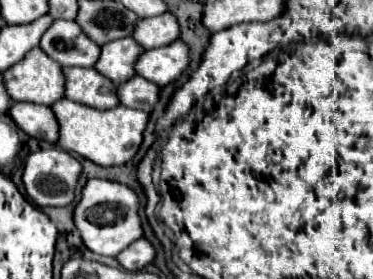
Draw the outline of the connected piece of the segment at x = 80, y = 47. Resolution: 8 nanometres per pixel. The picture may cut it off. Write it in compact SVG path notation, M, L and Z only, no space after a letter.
M53 21L39 47L63 67L93 67L99 59L99 47L83 35L75 21Z

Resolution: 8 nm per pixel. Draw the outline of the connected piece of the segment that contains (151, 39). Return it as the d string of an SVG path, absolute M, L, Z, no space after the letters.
M161 13L157 17L139 19L137 31L133 33L133 39L143 49L155 49L173 43L179 37L179 23L171 13Z

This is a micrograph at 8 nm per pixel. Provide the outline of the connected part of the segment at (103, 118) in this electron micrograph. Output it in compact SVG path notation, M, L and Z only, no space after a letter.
M69 99L57 101L57 105L51 105L57 123L59 123L59 141L57 145L61 149L73 151L97 165L123 165L127 163L139 149L143 141L143 129L147 125L147 113L141 113L137 109L129 109L123 105L117 105L115 109L97 111L93 107L73 103Z

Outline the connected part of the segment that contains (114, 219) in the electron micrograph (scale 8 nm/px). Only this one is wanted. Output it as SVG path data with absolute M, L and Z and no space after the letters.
M89 179L81 191L81 201L73 209L73 223L83 239L83 245L89 251L97 255L115 257L129 243L143 237L137 209L139 209L139 199L129 187L107 179Z

